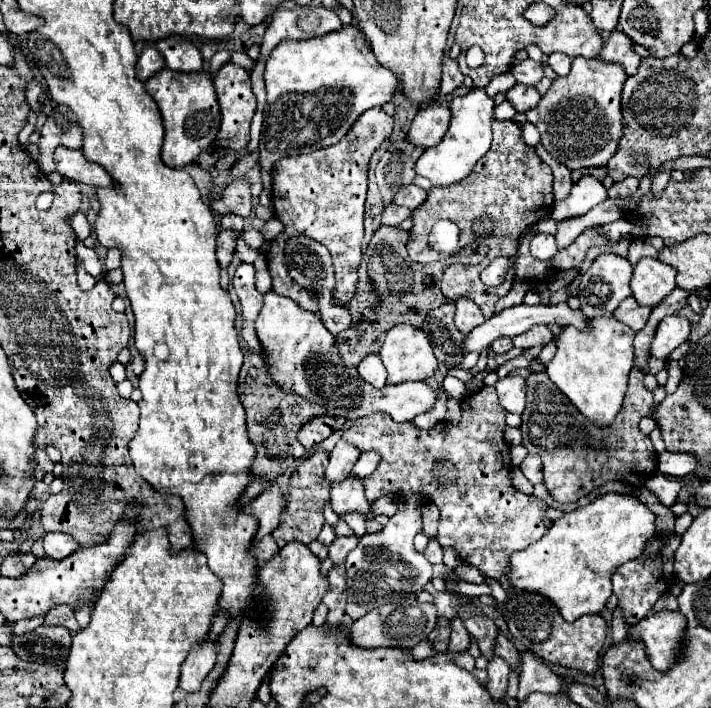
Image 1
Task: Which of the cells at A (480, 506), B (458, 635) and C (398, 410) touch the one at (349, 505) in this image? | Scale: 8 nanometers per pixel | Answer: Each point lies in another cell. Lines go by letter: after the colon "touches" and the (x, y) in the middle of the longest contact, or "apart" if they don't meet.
A: touches (364, 492)
B: apart
C: apart

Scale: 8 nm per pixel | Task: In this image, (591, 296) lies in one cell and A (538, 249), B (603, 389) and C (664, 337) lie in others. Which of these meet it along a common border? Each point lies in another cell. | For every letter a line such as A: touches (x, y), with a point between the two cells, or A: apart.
A: apart
B: touches (601, 315)
C: apart

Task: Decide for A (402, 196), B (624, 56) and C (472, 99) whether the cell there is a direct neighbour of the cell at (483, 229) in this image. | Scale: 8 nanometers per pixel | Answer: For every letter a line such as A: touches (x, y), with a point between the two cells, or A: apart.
A: touches (422, 203)
B: apart
C: touches (476, 163)

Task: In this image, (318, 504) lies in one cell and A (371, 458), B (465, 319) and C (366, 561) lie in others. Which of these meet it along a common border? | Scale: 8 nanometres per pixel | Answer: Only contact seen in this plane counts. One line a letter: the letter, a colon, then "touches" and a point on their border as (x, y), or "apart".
A: apart
B: apart
C: apart

